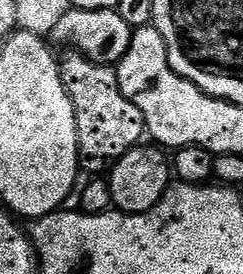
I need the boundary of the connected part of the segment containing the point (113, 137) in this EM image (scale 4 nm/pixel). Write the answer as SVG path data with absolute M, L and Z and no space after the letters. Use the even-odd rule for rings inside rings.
M74 49L59 59L60 79L74 104L76 131L80 149L80 169L92 176L104 176L145 137L144 117L118 88L116 71L111 66L94 64L84 54Z

